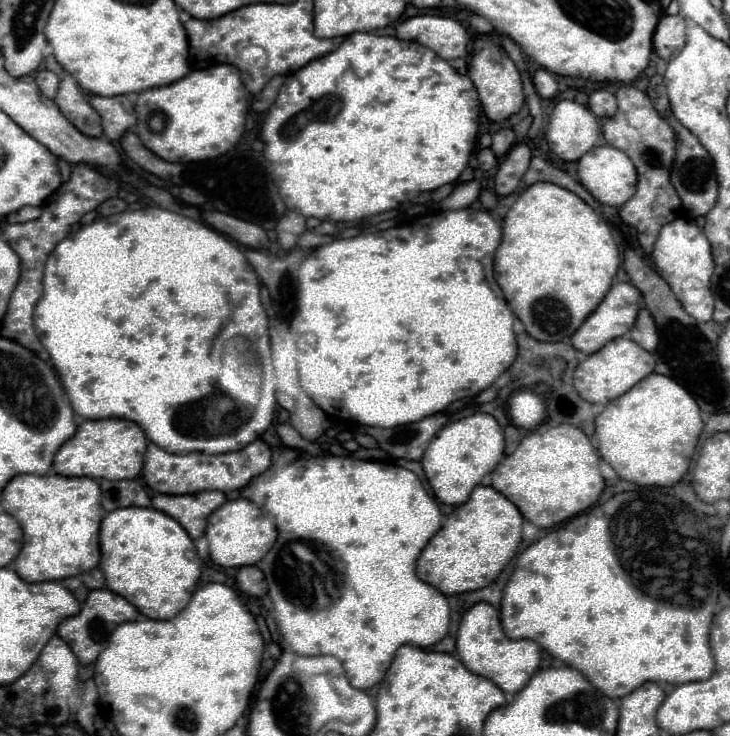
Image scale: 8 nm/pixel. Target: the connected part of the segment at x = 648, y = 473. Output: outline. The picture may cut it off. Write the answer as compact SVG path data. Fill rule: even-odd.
M651 373L627 393L607 403L595 419L599 455L629 483L643 487L671 487L687 470L704 423L695 399L673 379Z

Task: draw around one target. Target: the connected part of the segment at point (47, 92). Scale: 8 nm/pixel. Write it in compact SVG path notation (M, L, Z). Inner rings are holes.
M43 69L43 71L37 71L37 73L35 73L35 83L37 83L39 91L41 91L45 97L53 99L53 97L55 97L55 93L57 93L59 77L57 77L53 71Z

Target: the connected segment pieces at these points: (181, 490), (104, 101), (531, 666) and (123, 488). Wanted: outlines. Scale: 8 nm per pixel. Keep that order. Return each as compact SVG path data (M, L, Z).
M257 439L247 447L223 455L207 455L207 453L167 453L159 449L155 443L149 443L143 467L143 479L155 493L167 495L185 495L199 491L221 491L229 493L235 489L243 489L255 477L265 473L271 467L271 447Z
M89 95L87 99L91 107L101 115L101 127L109 141L117 141L123 135L123 131L133 127L137 121L133 103L125 95L117 97Z
M477 603L464 613L456 635L456 652L469 671L491 679L505 693L517 693L525 687L541 661L541 649L531 639L507 639L501 629L499 613L489 603Z
M99 479L103 493L103 509L113 511L119 507L151 507L149 493L139 481L107 481Z

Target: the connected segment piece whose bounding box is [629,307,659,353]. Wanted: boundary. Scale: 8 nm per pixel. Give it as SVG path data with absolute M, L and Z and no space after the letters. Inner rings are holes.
M645 307L639 309L637 321L635 321L635 325L633 325L633 329L631 329L629 335L631 335L631 339L635 343L639 343L641 347L645 347L645 351L649 351L649 353L655 351L659 335L657 335L657 329L655 329L653 317L651 317L651 313Z

